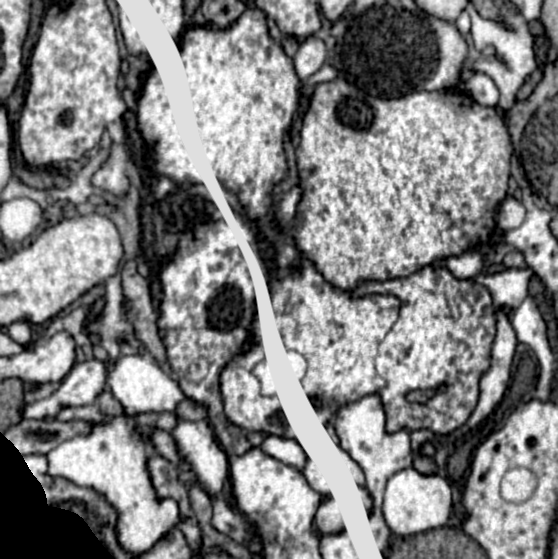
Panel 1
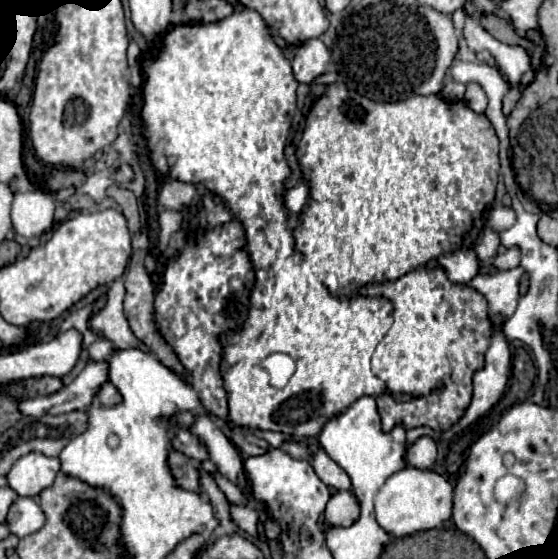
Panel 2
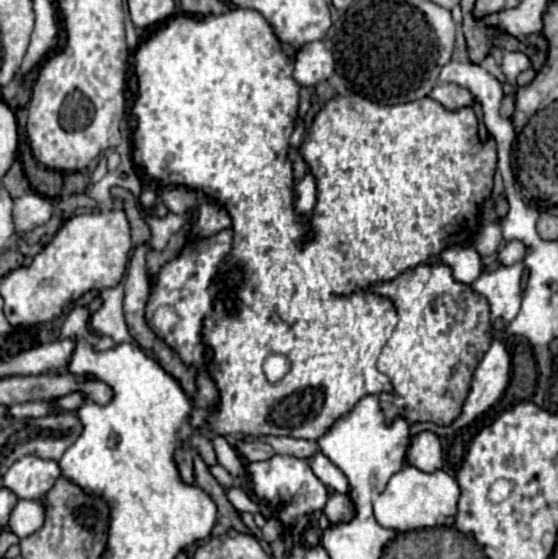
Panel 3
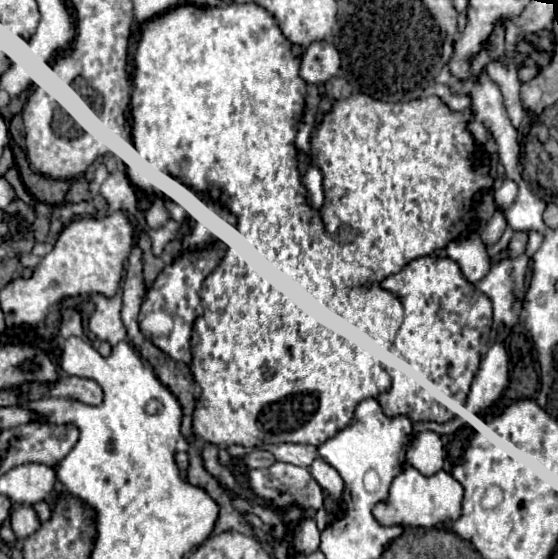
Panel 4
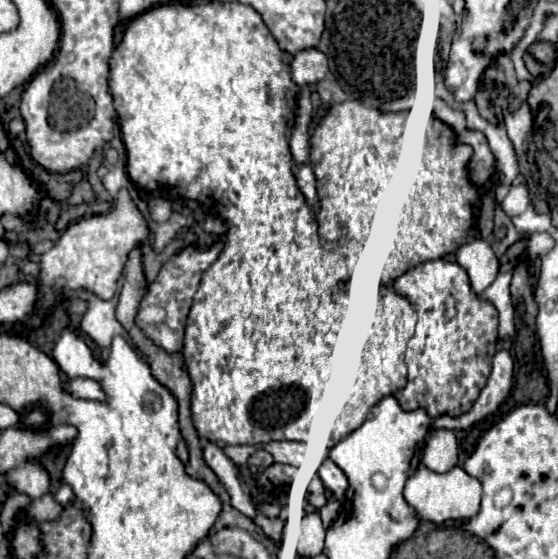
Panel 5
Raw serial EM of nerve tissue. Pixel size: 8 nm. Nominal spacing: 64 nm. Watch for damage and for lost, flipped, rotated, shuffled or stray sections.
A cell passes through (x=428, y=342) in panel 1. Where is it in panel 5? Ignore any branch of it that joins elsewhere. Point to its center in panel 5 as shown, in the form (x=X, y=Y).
(x=448, y=362)

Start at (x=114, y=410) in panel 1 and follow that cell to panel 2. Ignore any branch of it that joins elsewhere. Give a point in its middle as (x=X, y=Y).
(x=108, y=396)

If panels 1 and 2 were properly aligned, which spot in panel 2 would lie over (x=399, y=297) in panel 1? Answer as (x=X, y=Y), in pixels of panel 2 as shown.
(x=390, y=301)

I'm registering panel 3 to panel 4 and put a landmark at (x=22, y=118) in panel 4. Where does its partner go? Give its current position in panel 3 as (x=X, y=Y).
(x=27, y=112)

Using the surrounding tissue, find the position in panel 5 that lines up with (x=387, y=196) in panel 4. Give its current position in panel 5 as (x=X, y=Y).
(x=373, y=198)

